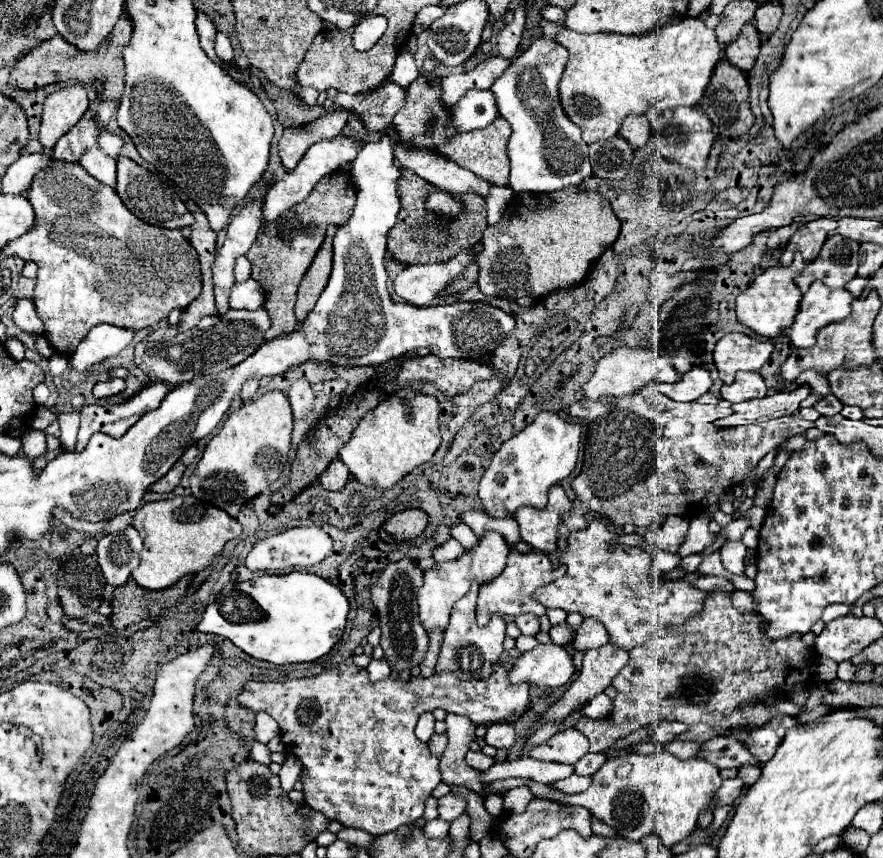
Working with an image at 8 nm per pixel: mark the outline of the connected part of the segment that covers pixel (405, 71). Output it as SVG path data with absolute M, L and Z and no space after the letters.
M412 33L406 39L404 47L400 47L400 53L396 57L396 65L394 65L392 75L390 75L390 79L396 81L398 85L408 87L418 77L418 69L416 69L416 63L414 63L416 51L418 51L418 35Z

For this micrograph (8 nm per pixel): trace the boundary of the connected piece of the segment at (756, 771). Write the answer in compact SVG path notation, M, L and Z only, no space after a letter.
M744 765L738 769L738 777L742 779L744 787L752 787L754 781L760 777L760 767L754 767L754 765Z

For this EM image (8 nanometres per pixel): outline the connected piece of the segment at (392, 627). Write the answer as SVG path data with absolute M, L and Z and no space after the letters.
M400 559L396 563L388 563L382 573L372 575L372 601L378 609L378 621L382 629L380 647L384 649L384 657L394 671L412 671L418 667L428 651L428 635L418 619L416 609L416 593L422 585L422 571L412 559Z

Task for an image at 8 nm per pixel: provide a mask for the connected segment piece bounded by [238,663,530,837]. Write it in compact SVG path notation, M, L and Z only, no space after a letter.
M342 663L336 669L306 679L292 679L284 683L248 681L238 695L238 701L254 711L264 709L278 721L284 743L302 761L306 771L304 797L312 809L322 811L326 817L336 819L346 827L366 829L374 837L380 837L420 819L424 813L424 801L442 781L438 759L430 753L428 745L414 735L420 713L440 707L450 713L472 717L476 723L502 723L512 715L528 713L530 689L528 685L512 685L500 663L494 665L492 675L482 681L462 681L454 673L434 673L430 679L418 677L408 683L402 683L400 679L394 681L392 677L370 683L364 669Z

